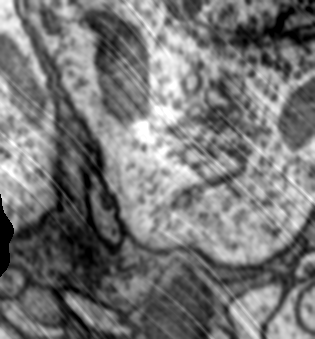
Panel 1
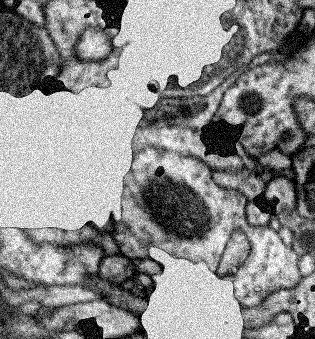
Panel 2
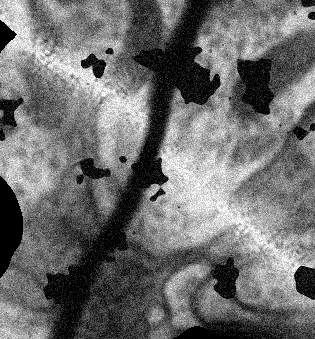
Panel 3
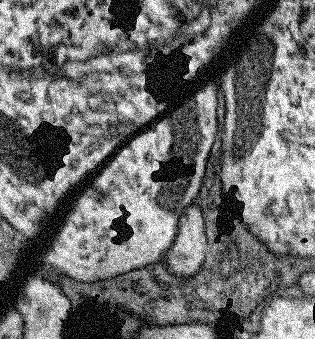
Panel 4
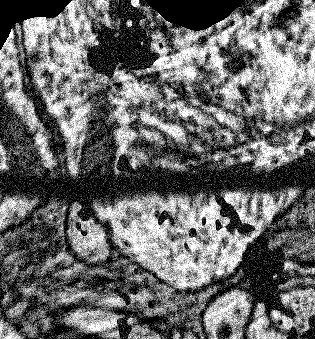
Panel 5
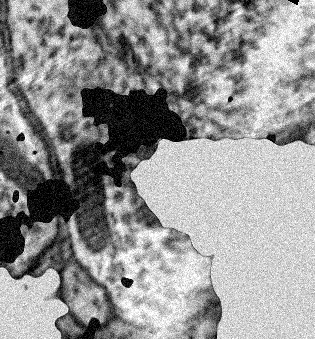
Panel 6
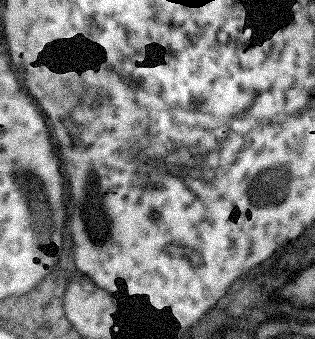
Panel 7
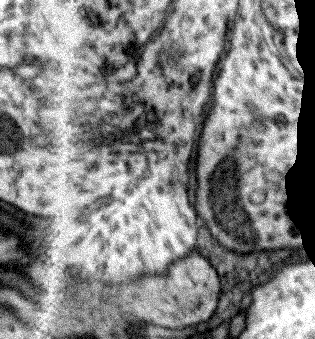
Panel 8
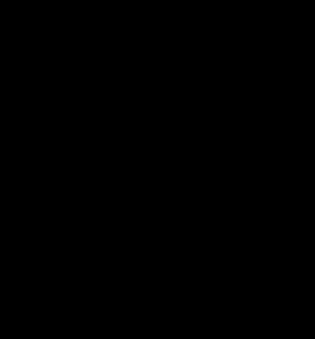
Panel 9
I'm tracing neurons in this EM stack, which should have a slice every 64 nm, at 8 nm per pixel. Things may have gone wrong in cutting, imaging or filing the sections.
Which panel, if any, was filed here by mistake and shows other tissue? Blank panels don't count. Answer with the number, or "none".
2

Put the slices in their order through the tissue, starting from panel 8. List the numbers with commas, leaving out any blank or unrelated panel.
8, 7, 6, 5, 4, 3, 1

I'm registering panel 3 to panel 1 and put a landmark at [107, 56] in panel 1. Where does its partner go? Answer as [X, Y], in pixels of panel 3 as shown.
[135, 28]

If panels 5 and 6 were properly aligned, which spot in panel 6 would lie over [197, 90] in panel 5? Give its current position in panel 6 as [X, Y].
[186, 81]

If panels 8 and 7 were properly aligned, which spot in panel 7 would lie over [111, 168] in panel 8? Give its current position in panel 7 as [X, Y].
[166, 210]

